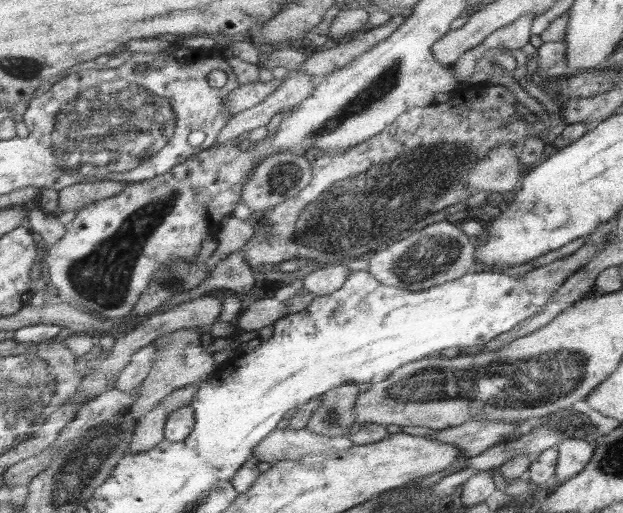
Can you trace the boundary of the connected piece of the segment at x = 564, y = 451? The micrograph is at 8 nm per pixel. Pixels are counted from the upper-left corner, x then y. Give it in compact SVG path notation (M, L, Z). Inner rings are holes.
M570 435L557 448L559 460L556 479L559 484L577 476L590 463L595 452L587 440L575 439Z

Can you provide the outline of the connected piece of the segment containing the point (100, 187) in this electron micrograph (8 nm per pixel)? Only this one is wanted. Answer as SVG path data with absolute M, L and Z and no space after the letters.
M105 180L97 183L76 183L59 192L59 211L80 211L87 205L118 195L128 184Z

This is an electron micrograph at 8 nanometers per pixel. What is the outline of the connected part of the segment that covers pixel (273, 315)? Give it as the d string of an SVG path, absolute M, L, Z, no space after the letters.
M267 298L267 300L259 300L255 304L251 304L241 320L239 326L245 331L261 330L269 324L275 324L279 318L287 317L287 304L285 301L279 302L275 298Z

